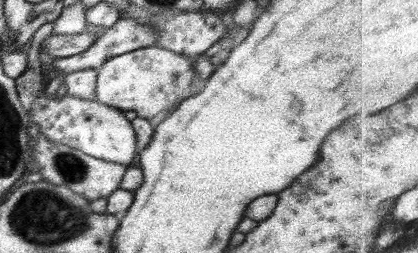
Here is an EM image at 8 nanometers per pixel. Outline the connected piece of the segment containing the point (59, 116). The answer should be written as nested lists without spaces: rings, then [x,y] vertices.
[[[45,90],[39,93],[39,96],[31,103],[31,123],[35,123],[39,127],[39,131],[45,139],[49,139],[51,143],[60,143],[73,149],[82,151],[87,155],[113,163],[123,164],[129,167],[135,157],[135,144],[137,137],[135,137],[135,130],[131,125],[131,121],[125,118],[122,110],[116,107],[111,107],[95,100],[87,100],[79,98],[79,96],[71,96],[64,90],[53,95],[55,98],[47,98]]]

